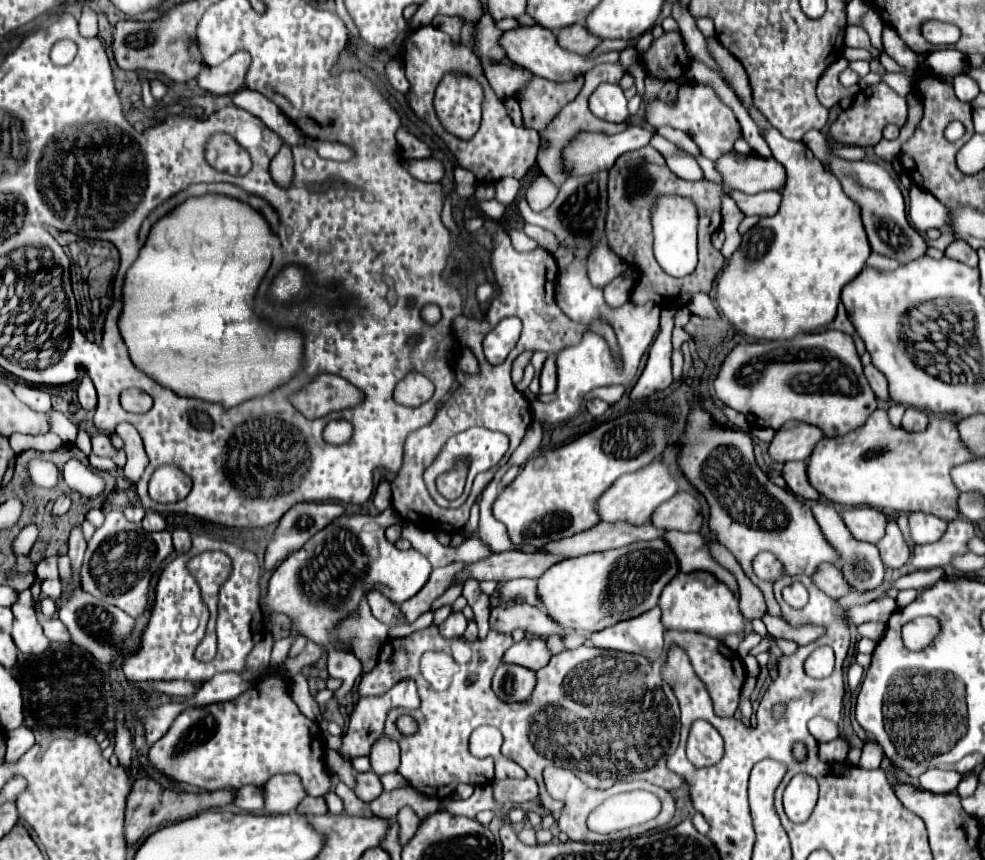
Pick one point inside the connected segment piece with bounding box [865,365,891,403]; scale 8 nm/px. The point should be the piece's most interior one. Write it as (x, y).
(877, 380)

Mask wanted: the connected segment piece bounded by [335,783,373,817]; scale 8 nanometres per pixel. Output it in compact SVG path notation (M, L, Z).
M339 783L337 789L335 789L335 793L343 799L343 803L345 803L345 813L347 813L347 815L367 815L367 817L373 817L373 813L371 813L371 809L367 807L367 803L363 803L361 799L357 799L355 793L353 793L345 783Z

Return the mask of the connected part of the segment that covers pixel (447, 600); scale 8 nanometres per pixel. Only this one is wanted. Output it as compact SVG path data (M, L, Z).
M461 584L453 585L450 588L448 588L442 596L437 598L433 602L430 611L434 612L436 609L438 609L444 605L453 604L454 601L459 596L461 596L462 589L463 589L463 585L461 585Z

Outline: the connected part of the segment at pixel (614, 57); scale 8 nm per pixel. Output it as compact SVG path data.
M521 25L521 27L515 27L515 29L503 31L499 45L505 51L505 57L515 67L523 67L537 77L545 77L545 79L553 79L553 81L569 81L569 79L575 79L577 75L585 75L597 63L607 63L607 61L617 63L619 61L619 53L601 55L597 61L587 61L583 55L571 55L571 51L565 51L557 45L555 33L541 27L541 25L531 25L531 27Z

